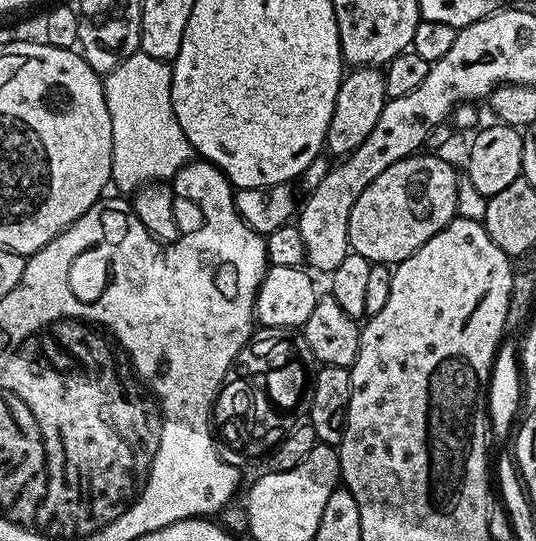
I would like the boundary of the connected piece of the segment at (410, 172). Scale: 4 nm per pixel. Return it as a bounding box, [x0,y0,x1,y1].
[348,153,459,265]

